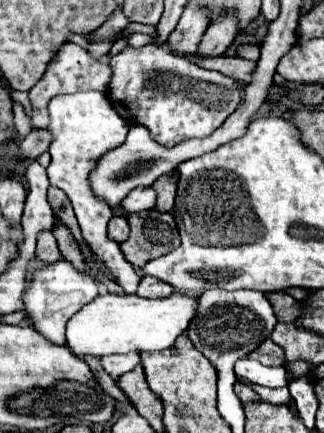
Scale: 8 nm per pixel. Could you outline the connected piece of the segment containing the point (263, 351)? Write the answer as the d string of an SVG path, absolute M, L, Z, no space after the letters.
M271 339L263 341L253 353L249 353L249 359L255 359L263 365L285 365L285 355L279 345L275 345Z

